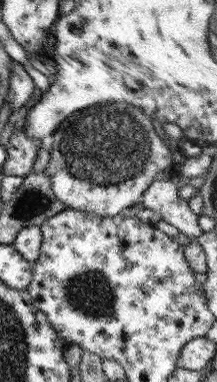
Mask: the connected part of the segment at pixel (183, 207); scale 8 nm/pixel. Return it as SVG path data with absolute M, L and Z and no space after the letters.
M160 176L151 183L141 196L144 209L154 210L160 213L162 221L168 222L172 227L194 239L201 234L198 226L198 215L191 213L188 201L178 198L177 185L164 180Z

